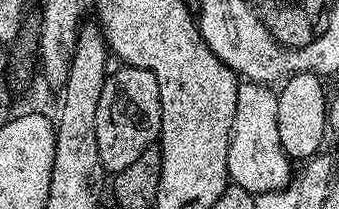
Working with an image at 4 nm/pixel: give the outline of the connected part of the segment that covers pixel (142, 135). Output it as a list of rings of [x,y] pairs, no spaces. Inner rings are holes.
[[[118,66],[118,71],[106,74],[103,91],[99,93],[99,107],[95,109],[95,141],[99,161],[106,172],[127,169],[139,158],[143,149],[154,146],[161,133],[161,98],[155,73],[142,67]]]

